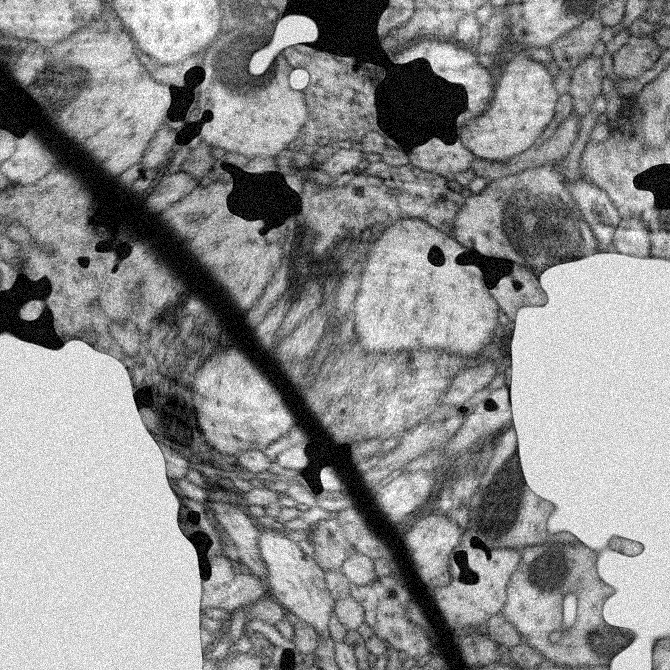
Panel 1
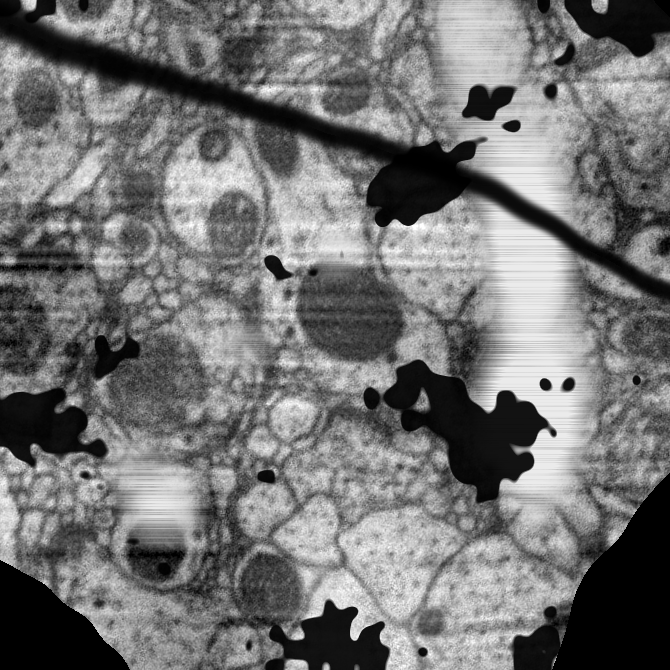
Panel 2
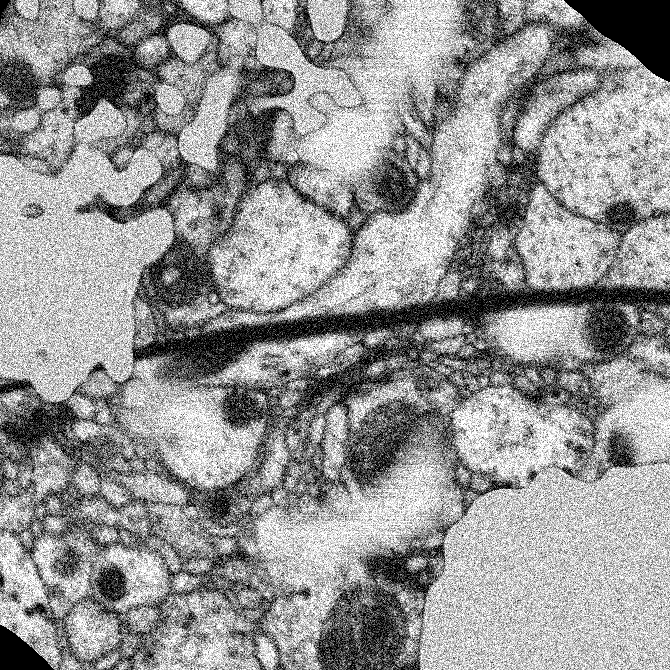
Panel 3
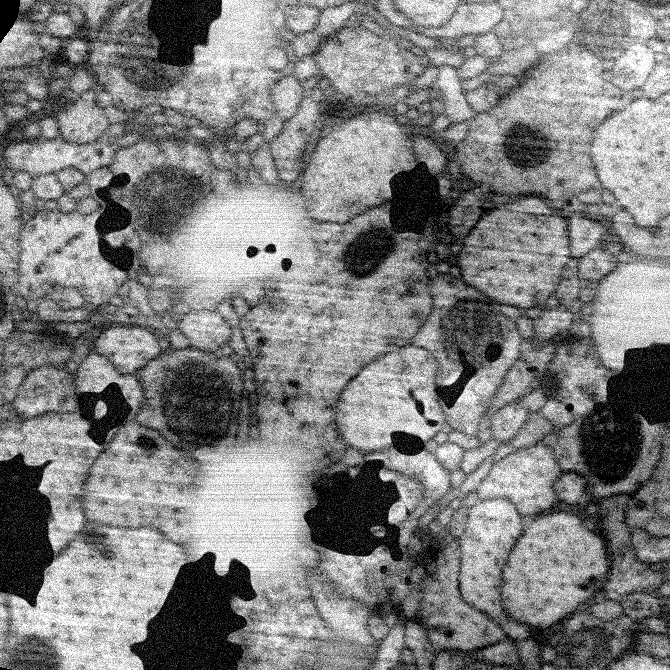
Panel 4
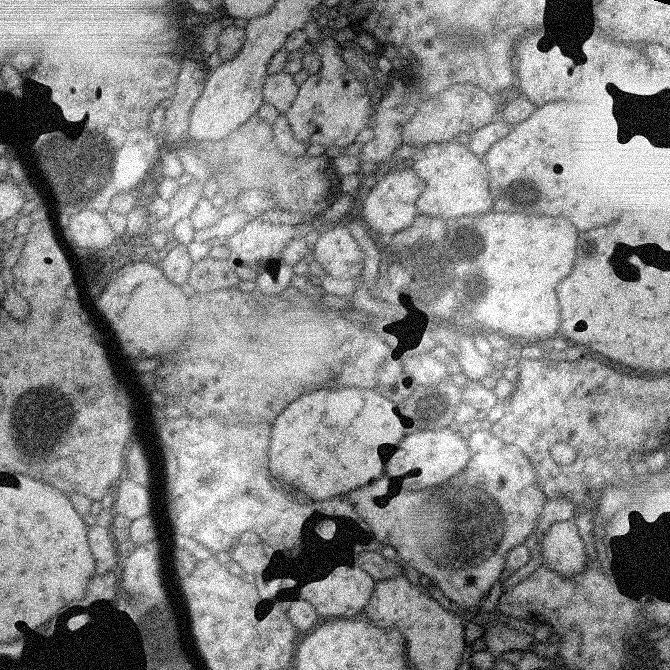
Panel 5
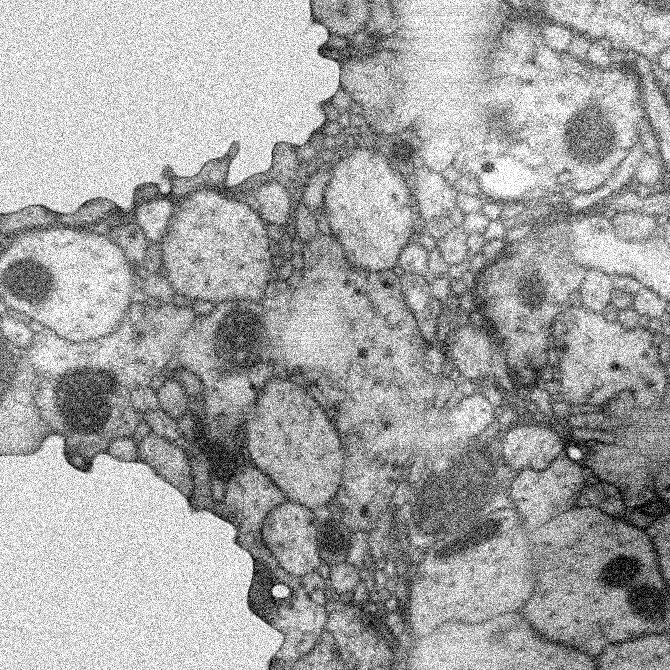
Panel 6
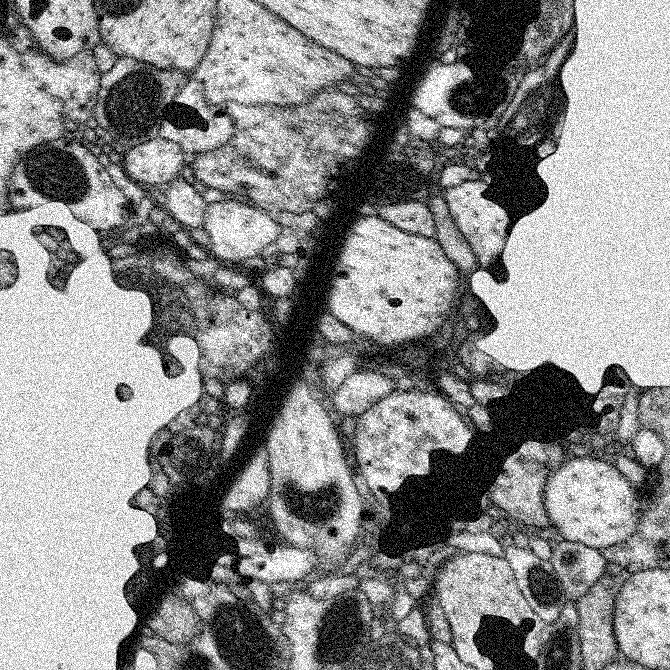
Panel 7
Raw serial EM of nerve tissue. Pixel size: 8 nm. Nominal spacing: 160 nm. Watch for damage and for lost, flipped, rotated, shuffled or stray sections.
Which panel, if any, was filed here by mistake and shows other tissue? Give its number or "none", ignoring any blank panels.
none

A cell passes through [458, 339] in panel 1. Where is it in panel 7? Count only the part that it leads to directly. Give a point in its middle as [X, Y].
[390, 281]

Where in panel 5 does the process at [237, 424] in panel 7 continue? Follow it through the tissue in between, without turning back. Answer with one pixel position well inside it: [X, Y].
[137, 312]

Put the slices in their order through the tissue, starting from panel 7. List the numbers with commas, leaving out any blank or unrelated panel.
7, 2, 3, 4, 6, 5, 1

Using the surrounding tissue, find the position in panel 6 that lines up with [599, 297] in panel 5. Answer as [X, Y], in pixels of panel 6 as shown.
[454, 662]

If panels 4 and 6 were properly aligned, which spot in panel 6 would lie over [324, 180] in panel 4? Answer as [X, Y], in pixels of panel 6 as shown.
[394, 221]

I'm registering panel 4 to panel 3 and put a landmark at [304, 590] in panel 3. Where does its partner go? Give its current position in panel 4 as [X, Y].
[229, 55]

